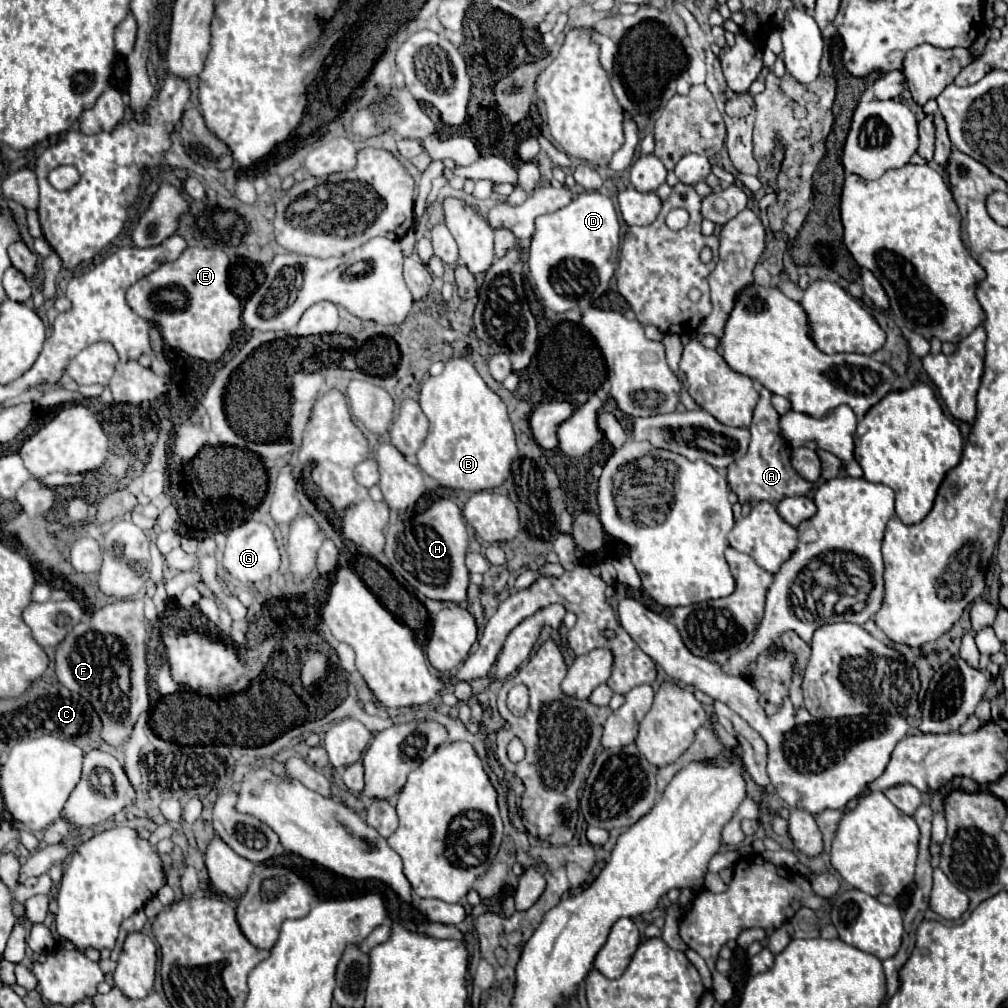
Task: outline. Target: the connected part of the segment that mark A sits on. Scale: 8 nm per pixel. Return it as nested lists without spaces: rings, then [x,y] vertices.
[[[759,388],[759,402],[753,412],[753,422],[749,426],[749,432],[751,432],[751,444],[747,454],[727,468],[727,482],[731,490],[737,494],[741,504],[751,502],[751,506],[755,506],[757,502],[767,500],[775,506],[777,502],[781,502],[781,498],[805,496],[815,488],[813,482],[801,478],[791,466],[791,448],[781,436],[779,414],[771,406],[771,392],[767,388]]]

